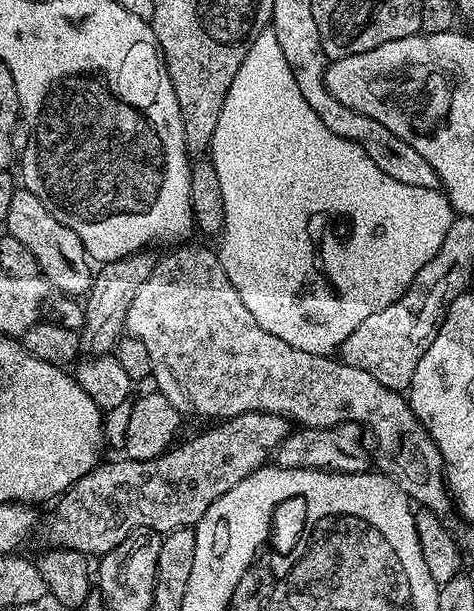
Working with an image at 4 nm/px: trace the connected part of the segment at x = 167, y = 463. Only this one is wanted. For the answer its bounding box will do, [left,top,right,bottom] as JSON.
[37,410,290,558]

